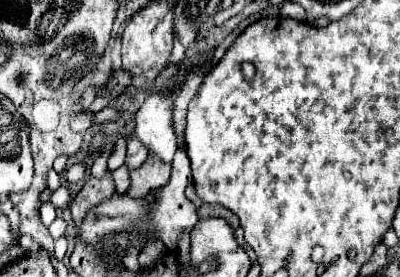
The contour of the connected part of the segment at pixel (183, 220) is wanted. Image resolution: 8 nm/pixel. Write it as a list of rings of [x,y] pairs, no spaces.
[[[180,148],[174,156],[174,162],[172,162],[172,176],[170,176],[170,182],[158,190],[158,196],[156,200],[136,200],[136,198],[130,198],[130,196],[120,196],[120,194],[114,194],[110,200],[94,206],[82,220],[80,226],[74,228],[76,232],[76,238],[80,238],[82,242],[86,244],[98,244],[98,240],[112,232],[112,230],[118,230],[118,228],[128,228],[128,230],[138,230],[138,236],[136,238],[142,238],[142,236],[154,236],[158,240],[162,240],[166,244],[168,250],[176,250],[176,244],[178,244],[178,238],[182,234],[182,230],[192,230],[192,226],[198,222],[198,216],[196,216],[196,208],[194,204],[184,196],[184,190],[188,186],[192,178],[192,172],[190,172],[190,160],[188,160],[188,154],[184,148]]]

